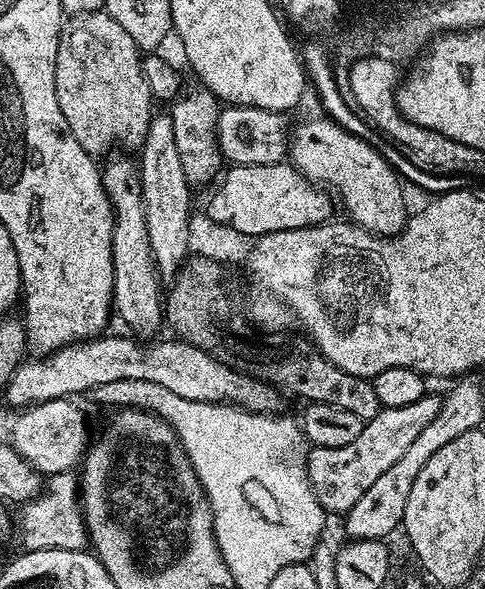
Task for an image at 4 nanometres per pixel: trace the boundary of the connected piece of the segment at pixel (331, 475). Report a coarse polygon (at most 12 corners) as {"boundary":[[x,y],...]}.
{"boundary":[[441,395],[381,408],[342,448],[306,465],[325,511],[340,516],[438,416]]}

